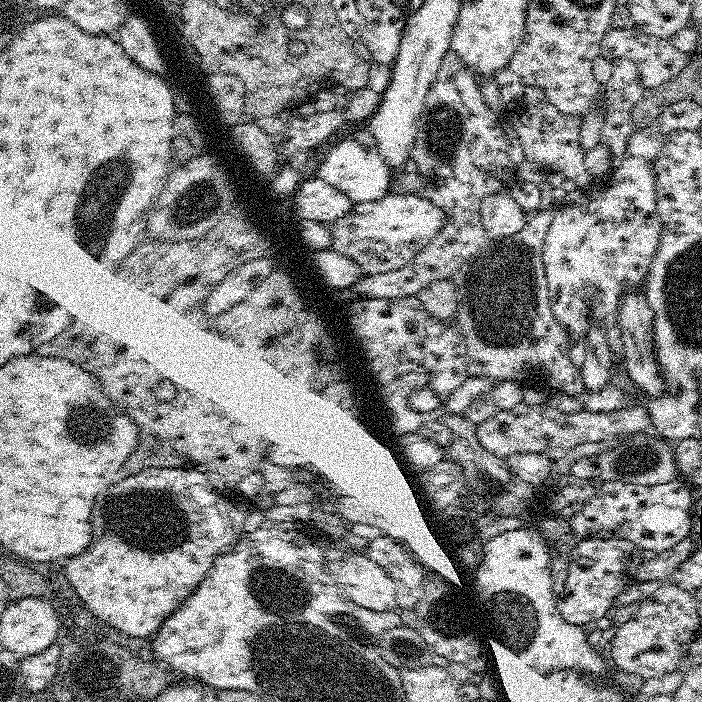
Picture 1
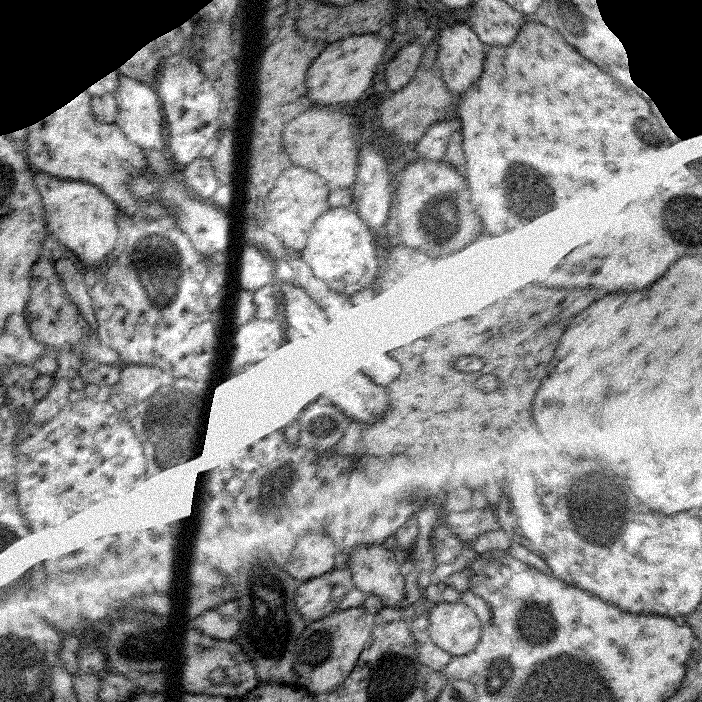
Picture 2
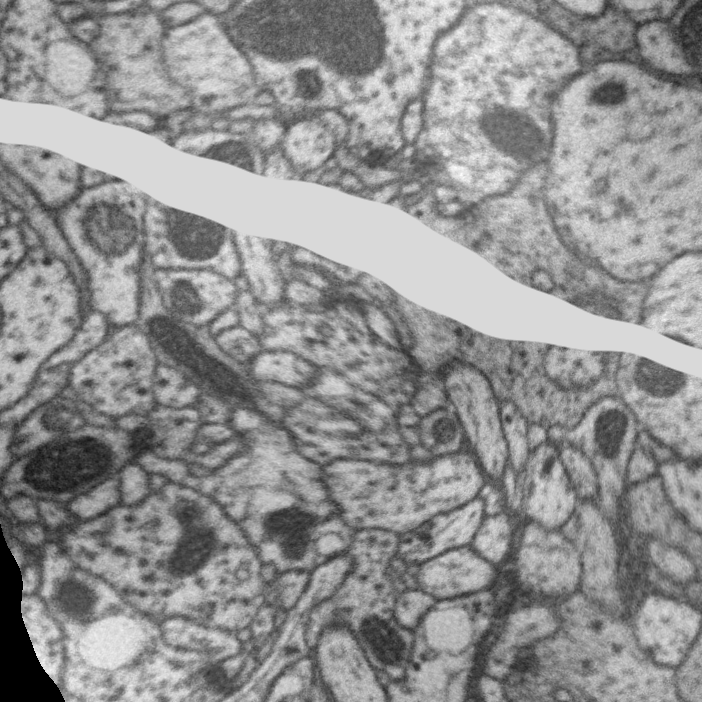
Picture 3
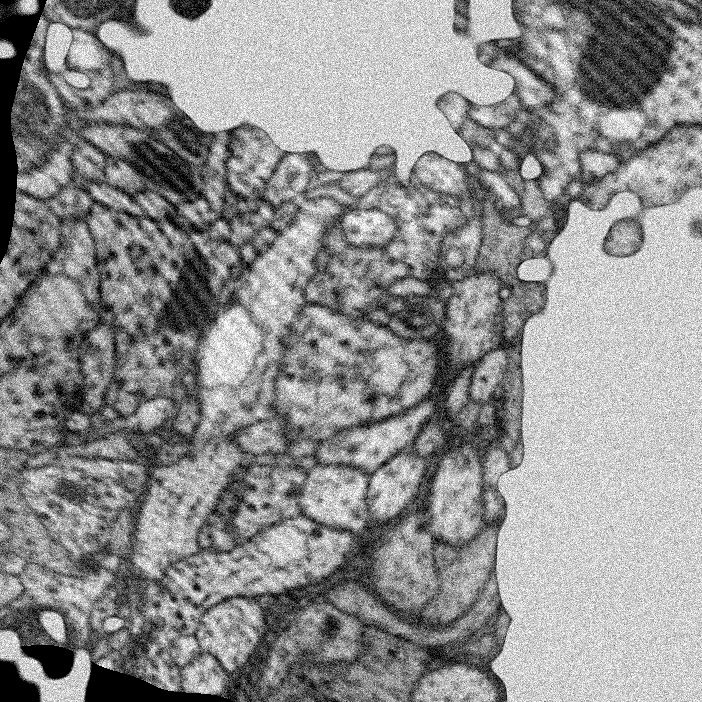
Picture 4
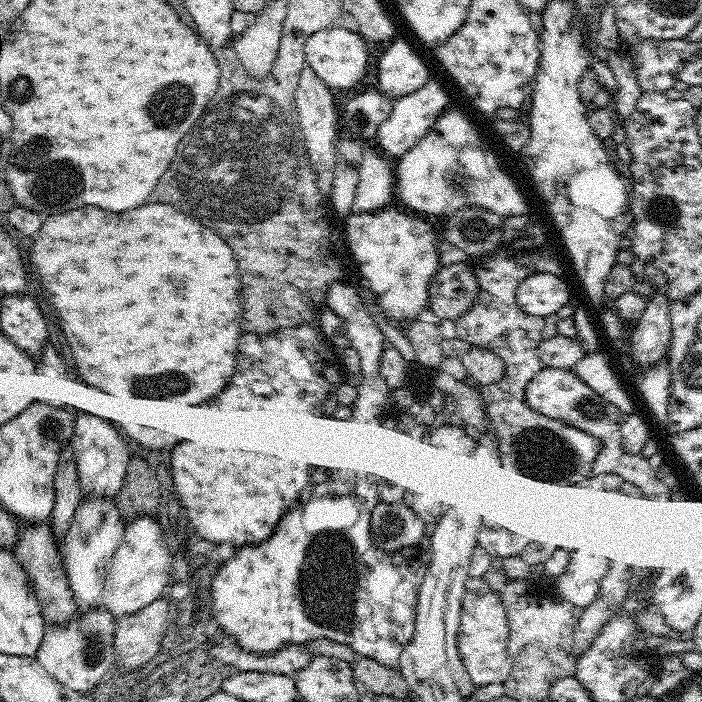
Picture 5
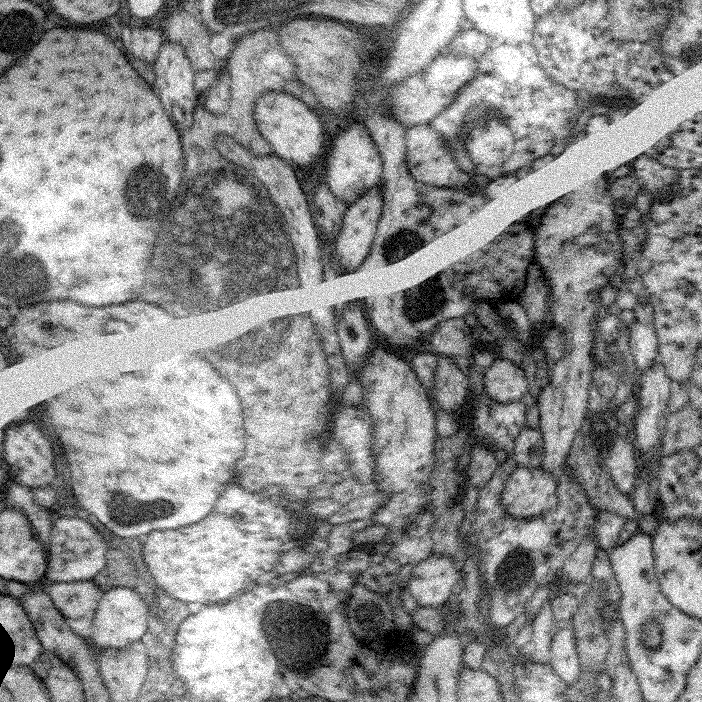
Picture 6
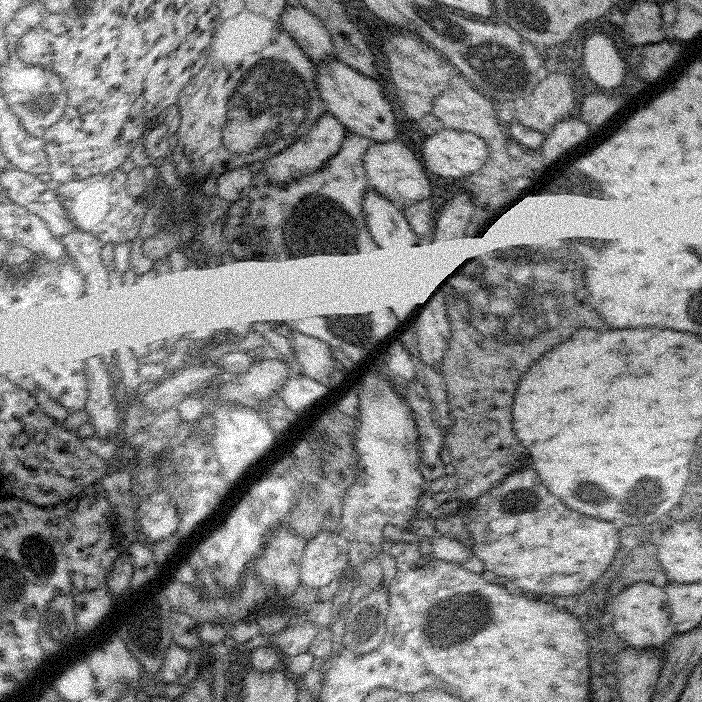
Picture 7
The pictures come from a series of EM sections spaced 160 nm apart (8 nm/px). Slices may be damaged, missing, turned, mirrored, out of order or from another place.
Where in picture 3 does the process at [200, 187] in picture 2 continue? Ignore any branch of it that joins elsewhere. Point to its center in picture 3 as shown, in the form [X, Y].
[489, 690]

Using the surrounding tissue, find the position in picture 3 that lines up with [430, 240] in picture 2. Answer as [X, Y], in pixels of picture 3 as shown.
[587, 411]

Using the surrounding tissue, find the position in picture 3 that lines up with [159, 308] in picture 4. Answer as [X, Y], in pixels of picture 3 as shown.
[184, 560]

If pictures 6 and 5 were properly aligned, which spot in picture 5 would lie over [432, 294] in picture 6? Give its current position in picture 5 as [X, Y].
[477, 189]

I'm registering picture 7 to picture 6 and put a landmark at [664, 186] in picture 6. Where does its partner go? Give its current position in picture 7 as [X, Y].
[98, 197]

